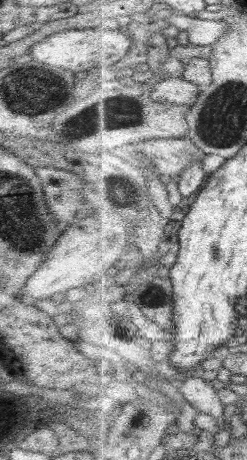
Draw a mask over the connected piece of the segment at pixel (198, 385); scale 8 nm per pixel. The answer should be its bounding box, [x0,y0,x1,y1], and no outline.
[184,377,226,417]

